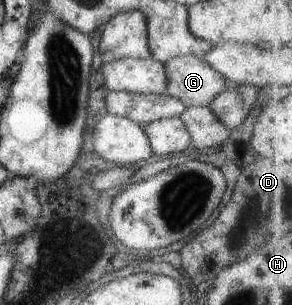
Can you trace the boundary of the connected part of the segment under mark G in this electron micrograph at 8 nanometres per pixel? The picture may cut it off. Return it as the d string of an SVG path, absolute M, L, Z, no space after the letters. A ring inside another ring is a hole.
M194 56L172 57L163 65L166 75L165 96L173 97L186 106L207 106L214 95L229 86L228 80Z

